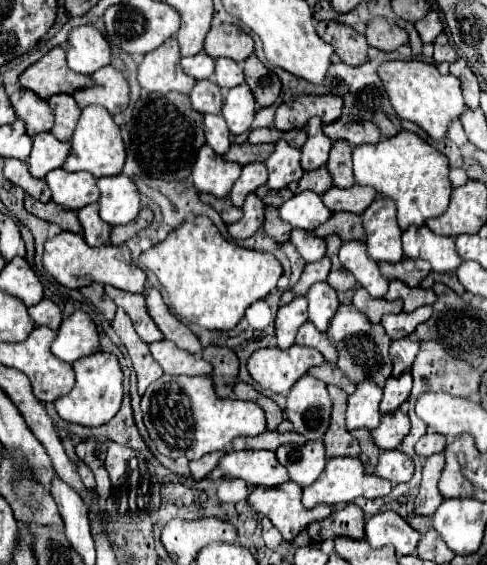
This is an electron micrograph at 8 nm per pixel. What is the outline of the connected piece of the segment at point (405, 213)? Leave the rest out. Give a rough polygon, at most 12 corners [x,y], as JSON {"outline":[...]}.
{"outline":[[407,130],[355,146],[359,186],[423,226],[449,206],[447,158]]}

